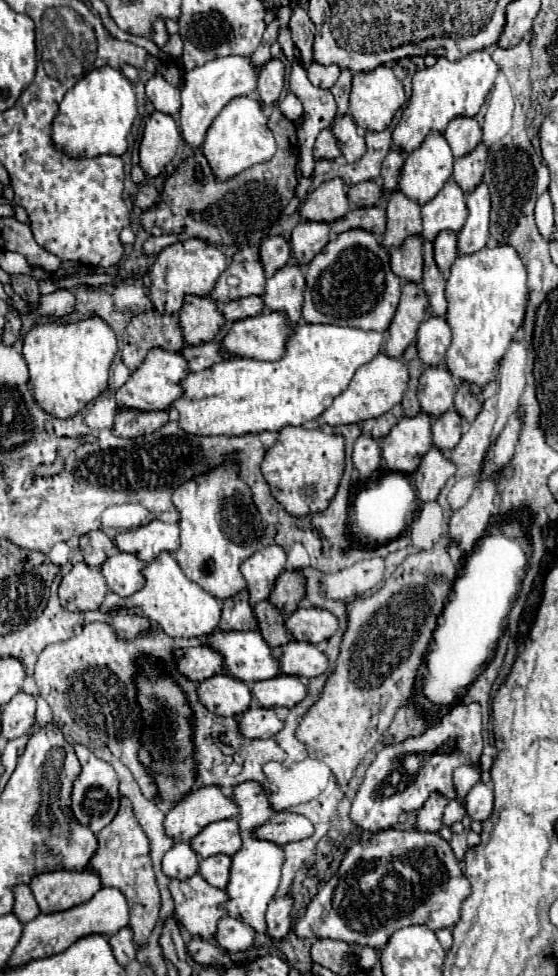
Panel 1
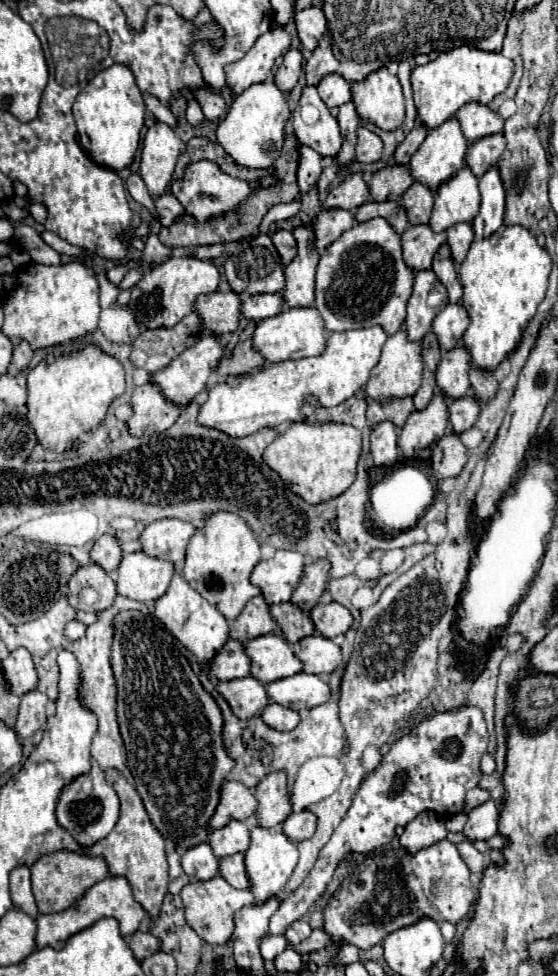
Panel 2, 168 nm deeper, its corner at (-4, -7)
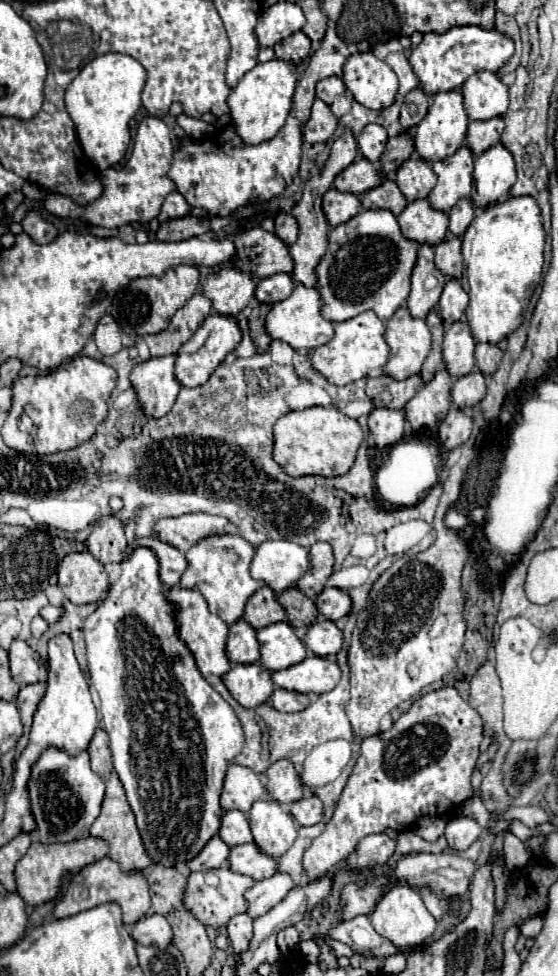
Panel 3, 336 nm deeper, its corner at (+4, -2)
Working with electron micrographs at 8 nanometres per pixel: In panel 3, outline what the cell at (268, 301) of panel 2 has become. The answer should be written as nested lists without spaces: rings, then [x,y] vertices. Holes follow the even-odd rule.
[[[273,275],[269,279],[261,279],[255,287],[255,299],[257,303],[279,303],[283,299],[287,299],[293,291],[295,283],[291,279],[291,275]]]

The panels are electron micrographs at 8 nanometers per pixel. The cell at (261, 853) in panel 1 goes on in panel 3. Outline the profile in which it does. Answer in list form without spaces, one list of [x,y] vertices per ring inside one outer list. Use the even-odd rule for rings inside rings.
[[[261,799],[251,807],[247,817],[253,841],[261,853],[279,859],[293,845],[297,837],[297,825],[283,805],[271,799]]]

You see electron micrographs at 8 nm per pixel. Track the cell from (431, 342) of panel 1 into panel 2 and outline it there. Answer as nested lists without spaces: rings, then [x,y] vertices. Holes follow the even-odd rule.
[[[447,304],[433,320],[433,332],[443,350],[451,350],[461,344],[461,338],[469,326],[469,314],[463,304]]]

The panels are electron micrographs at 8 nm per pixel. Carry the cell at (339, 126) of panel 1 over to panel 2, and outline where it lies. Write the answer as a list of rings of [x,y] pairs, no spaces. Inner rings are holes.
[[[363,126],[359,128],[357,134],[359,134],[359,142],[357,142],[355,160],[361,162],[361,164],[371,164],[371,162],[381,160],[381,156],[383,156],[383,140],[375,132],[365,130]]]

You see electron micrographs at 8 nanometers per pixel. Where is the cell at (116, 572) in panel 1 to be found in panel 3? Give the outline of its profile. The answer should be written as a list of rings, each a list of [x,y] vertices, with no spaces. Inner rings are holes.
[[[145,537],[145,539],[135,539],[135,543],[125,549],[125,557],[129,557],[139,547],[151,549],[155,553],[155,557],[159,559],[159,577],[161,577],[161,583],[165,589],[179,585],[179,579],[187,567],[185,555],[181,551],[177,551],[175,547],[171,547],[167,543],[161,543],[155,537]]]

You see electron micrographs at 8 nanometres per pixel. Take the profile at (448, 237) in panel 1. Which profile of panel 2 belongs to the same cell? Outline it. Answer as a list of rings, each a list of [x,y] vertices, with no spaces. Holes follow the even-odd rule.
[[[461,222],[461,224],[455,224],[453,228],[447,230],[449,238],[447,238],[447,244],[451,246],[451,254],[453,254],[453,260],[457,264],[461,264],[469,252],[469,246],[475,238],[475,232],[471,228],[469,222]]]

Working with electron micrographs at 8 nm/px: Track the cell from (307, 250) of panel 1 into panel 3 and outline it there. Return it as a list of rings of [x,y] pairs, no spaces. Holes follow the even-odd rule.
[[[329,189],[323,195],[323,213],[331,227],[337,227],[345,221],[349,221],[353,215],[357,215],[361,209],[361,203],[351,193],[341,193],[337,189]]]

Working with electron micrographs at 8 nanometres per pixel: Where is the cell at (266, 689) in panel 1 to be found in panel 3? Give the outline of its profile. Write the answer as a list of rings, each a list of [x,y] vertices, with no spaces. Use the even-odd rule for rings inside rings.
[[[307,655],[297,667],[287,667],[285,671],[275,671],[271,681],[279,689],[303,693],[303,695],[321,695],[331,691],[339,683],[341,671],[333,657]]]

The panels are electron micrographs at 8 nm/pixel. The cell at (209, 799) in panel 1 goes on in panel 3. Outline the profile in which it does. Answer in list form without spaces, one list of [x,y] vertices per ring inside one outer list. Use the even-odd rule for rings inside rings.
[[[229,765],[225,783],[223,783],[223,793],[221,793],[221,809],[231,811],[239,809],[247,813],[251,805],[259,799],[267,799],[267,791],[253,771],[241,765]]]

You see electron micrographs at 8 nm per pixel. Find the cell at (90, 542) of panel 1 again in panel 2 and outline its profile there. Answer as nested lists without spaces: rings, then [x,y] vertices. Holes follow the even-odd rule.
[[[103,534],[103,536],[93,544],[91,560],[93,560],[95,564],[99,564],[103,570],[107,570],[107,572],[117,570],[121,558],[123,558],[123,556],[121,556],[119,540],[117,540],[113,534]]]

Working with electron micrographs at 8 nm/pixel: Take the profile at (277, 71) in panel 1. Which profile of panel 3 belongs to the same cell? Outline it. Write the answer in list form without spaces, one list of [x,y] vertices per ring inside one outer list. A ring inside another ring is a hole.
[[[301,31],[289,35],[287,39],[283,39],[281,43],[275,45],[275,57],[279,61],[287,61],[291,65],[299,65],[311,49],[311,41],[307,35],[303,35]]]

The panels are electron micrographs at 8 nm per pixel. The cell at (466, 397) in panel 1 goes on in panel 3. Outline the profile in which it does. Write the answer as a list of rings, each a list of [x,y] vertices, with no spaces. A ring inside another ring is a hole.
[[[479,343],[477,349],[475,349],[475,361],[477,361],[477,369],[483,373],[483,375],[493,375],[495,369],[499,367],[501,363],[501,351],[499,347],[495,345],[487,345],[487,343]]]

